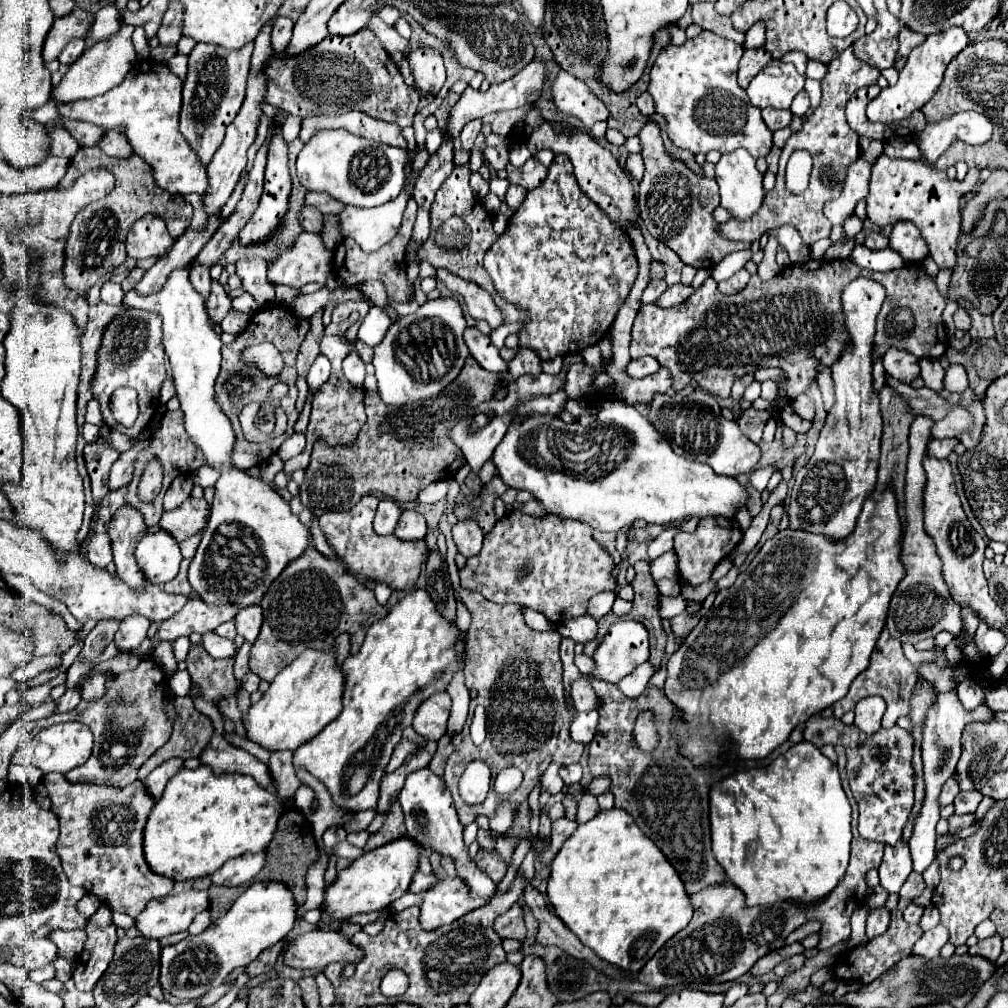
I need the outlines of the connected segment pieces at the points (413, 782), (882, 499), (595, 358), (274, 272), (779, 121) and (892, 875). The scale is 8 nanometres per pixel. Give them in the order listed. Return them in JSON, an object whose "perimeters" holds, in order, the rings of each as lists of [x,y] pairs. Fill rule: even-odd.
{"perimeters":[[[[427,766],[411,772],[411,776],[407,776],[407,782],[399,794],[399,804],[405,814],[407,834],[411,834],[411,838],[415,838],[425,848],[441,852],[443,856],[453,856],[457,874],[463,876],[467,886],[471,886],[471,894],[481,894],[481,898],[489,900],[497,886],[495,882],[491,882],[491,878],[487,878],[481,870],[477,870],[475,862],[467,856],[467,850],[463,844],[463,824],[459,822],[459,816],[447,786],[443,786],[443,778],[431,772],[431,768]]],[[[889,486],[883,492],[873,490],[865,504],[863,510],[857,518],[857,526],[855,530],[841,540],[831,540],[825,538],[823,534],[807,534],[805,530],[779,530],[771,540],[767,540],[761,550],[757,552],[757,556],[749,562],[747,570],[743,570],[735,584],[731,588],[725,588],[721,592],[717,592],[717,598],[713,602],[713,606],[709,608],[709,612],[705,614],[703,620],[699,620],[699,624],[689,632],[689,636],[685,638],[685,642],[679,646],[679,650],[669,658],[667,664],[667,680],[665,680],[665,694],[667,698],[683,712],[685,718],[691,718],[691,722],[695,722],[695,726],[699,726],[699,734],[695,734],[695,738],[691,738],[691,742],[687,742],[687,730],[677,730],[675,736],[679,738],[679,746],[683,750],[683,754],[691,754],[691,758],[695,758],[697,762],[711,762],[715,764],[715,760],[721,754],[721,744],[719,744],[719,736],[729,734],[735,742],[735,750],[733,754],[737,758],[765,758],[771,750],[775,750],[779,744],[783,744],[787,740],[787,736],[791,734],[791,730],[799,724],[803,724],[809,716],[823,712],[827,706],[833,706],[837,700],[841,700],[851,682],[857,678],[857,674],[861,674],[867,666],[869,666],[869,656],[875,648],[875,642],[879,640],[879,634],[885,626],[885,618],[887,618],[887,610],[889,610],[889,602],[891,596],[895,594],[895,588],[899,586],[899,582],[905,576],[905,566],[903,566],[903,524],[899,518],[899,502],[895,496],[895,488]],[[763,574],[771,576],[773,582],[763,582]],[[771,596],[771,608],[763,610],[763,614],[759,614],[759,600]]],[[[595,344],[593,346],[589,346],[581,350],[580,354],[582,355],[585,363],[595,370],[595,373],[592,376],[592,379],[595,380],[602,368],[602,357],[598,345]]],[[[301,232],[293,246],[287,248],[267,272],[271,284],[287,284],[299,288],[307,282],[325,284],[333,274],[333,254],[325,248],[319,234]]],[[[763,108],[763,120],[765,120],[765,124],[775,132],[775,130],[779,130],[779,128],[789,126],[789,122],[791,122],[791,110]]],[[[901,838],[895,846],[885,846],[885,856],[879,866],[881,886],[887,892],[897,894],[909,872],[911,872],[911,856],[907,842]]]]}

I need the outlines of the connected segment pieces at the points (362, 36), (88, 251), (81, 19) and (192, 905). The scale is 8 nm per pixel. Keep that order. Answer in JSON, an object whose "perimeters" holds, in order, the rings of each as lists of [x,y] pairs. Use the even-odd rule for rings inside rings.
{"perimeters":[[[[367,28],[343,38],[327,36],[313,50],[295,58],[277,54],[277,62],[271,62],[271,74],[267,74],[267,78],[267,102],[303,118],[315,114],[337,116],[359,110],[373,118],[407,128],[413,126],[413,116],[419,104],[419,92],[405,84],[389,54]]],[[[83,146],[71,158],[67,174],[63,176],[59,188],[69,188],[79,178],[79,174],[85,174],[95,168],[103,168],[111,172],[115,176],[115,188],[101,202],[93,202],[79,210],[65,238],[63,282],[67,290],[75,290],[79,294],[85,294],[99,278],[113,272],[117,266],[125,262],[127,232],[131,224],[139,220],[143,214],[159,214],[161,218],[165,218],[167,230],[173,238],[179,238],[189,228],[193,216],[193,206],[183,196],[169,194],[167,190],[161,190],[155,184],[155,178],[151,174],[153,168],[147,166],[147,162],[139,158],[139,154],[131,154],[131,158],[111,158],[103,154],[99,148]]],[[[75,8],[71,14],[67,14],[63,18],[55,18],[55,22],[45,38],[45,44],[43,44],[43,60],[45,62],[57,60],[69,40],[85,38],[91,22],[93,22],[93,14],[85,12],[81,8]]],[[[189,890],[179,894],[167,894],[159,900],[151,900],[143,914],[135,920],[137,930],[145,938],[163,938],[189,928],[193,918],[209,908],[207,890]]]]}

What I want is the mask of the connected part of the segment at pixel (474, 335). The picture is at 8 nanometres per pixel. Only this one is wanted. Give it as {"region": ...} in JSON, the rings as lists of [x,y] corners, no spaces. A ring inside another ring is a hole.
{"region":[[[467,328],[467,330],[465,330],[465,342],[467,342],[467,346],[469,346],[471,356],[473,356],[483,368],[487,368],[487,370],[497,370],[499,374],[503,374],[503,376],[501,376],[503,386],[501,386],[501,390],[497,390],[497,394],[495,394],[495,398],[503,398],[503,396],[505,396],[505,388],[507,388],[507,378],[505,378],[505,368],[507,368],[507,364],[501,360],[499,350],[493,346],[491,338],[485,336],[485,334],[481,334],[477,328]]]}

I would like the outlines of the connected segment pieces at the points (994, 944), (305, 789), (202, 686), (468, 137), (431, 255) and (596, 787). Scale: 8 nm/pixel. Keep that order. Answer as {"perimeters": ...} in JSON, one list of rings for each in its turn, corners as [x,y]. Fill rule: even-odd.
{"perimeters":[[[[993,934],[991,938],[985,938],[985,940],[979,940],[975,946],[969,948],[971,954],[977,954],[977,956],[985,956],[989,958],[991,962],[995,962],[1001,954],[1001,936],[999,934]]],[[[301,784],[299,790],[295,792],[295,806],[297,806],[303,814],[309,814],[311,804],[313,804],[313,798],[315,798],[313,788],[309,788],[307,784]]],[[[191,644],[187,654],[187,670],[199,696],[207,702],[219,702],[237,692],[239,682],[233,676],[235,658],[215,660],[201,644]]],[[[477,118],[477,120],[471,120],[471,122],[467,122],[467,124],[463,126],[463,130],[461,130],[461,144],[463,144],[463,150],[471,150],[473,140],[477,138],[479,130],[481,130],[481,120],[479,120],[479,118]]],[[[457,166],[451,172],[451,176],[437,190],[437,196],[431,204],[431,234],[423,242],[423,246],[417,250],[419,252],[417,256],[421,260],[431,262],[435,268],[445,268],[445,270],[457,274],[459,278],[471,280],[471,282],[479,284],[481,288],[485,288],[491,294],[497,308],[501,310],[503,324],[523,322],[523,320],[527,320],[527,314],[523,314],[523,310],[517,310],[515,306],[511,306],[509,302],[503,302],[503,298],[499,298],[487,270],[483,268],[483,256],[485,256],[487,248],[493,246],[499,236],[493,230],[491,214],[485,210],[483,202],[473,194],[473,190],[469,186],[469,176],[471,176],[469,166]],[[465,226],[469,228],[467,246],[465,246]]],[[[599,776],[599,778],[593,778],[593,782],[589,784],[589,792],[591,794],[601,794],[601,792],[605,792],[605,790],[609,790],[609,776]]]]}

